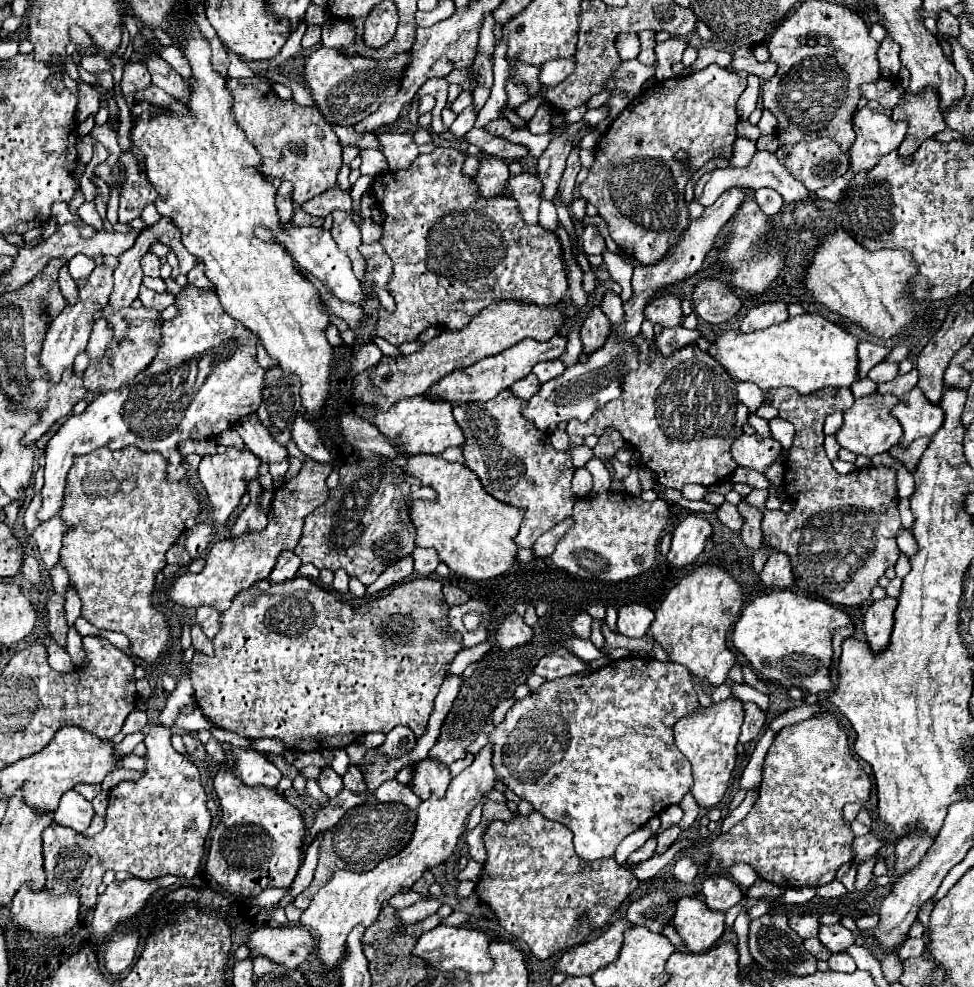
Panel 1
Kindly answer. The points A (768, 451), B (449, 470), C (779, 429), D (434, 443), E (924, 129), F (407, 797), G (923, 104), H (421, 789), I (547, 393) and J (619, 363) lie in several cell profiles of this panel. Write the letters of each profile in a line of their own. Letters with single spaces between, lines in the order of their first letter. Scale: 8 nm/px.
A
B
C
D
E G
F
H
I J

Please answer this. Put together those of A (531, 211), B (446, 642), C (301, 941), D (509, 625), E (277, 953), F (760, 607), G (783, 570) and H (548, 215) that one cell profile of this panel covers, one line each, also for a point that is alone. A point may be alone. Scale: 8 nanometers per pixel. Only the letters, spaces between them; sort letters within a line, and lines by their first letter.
A
B
C E
D
F
G
H

